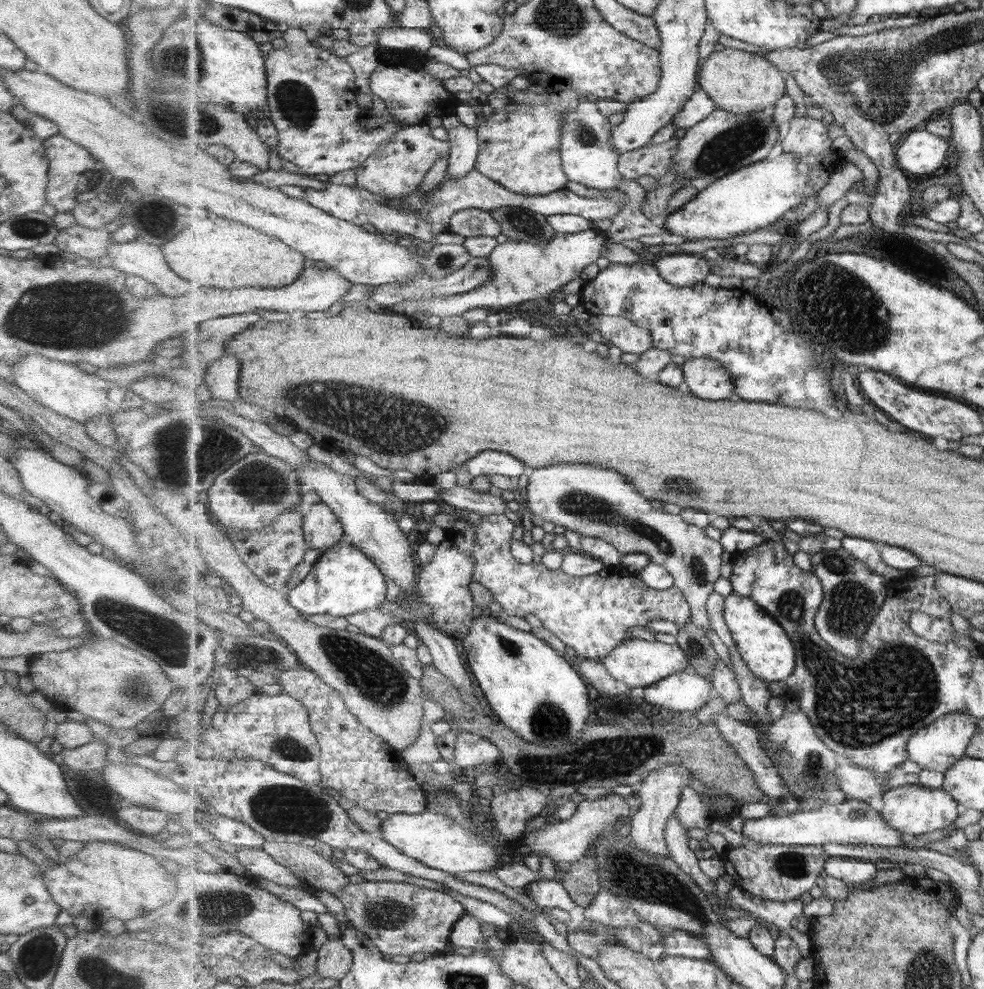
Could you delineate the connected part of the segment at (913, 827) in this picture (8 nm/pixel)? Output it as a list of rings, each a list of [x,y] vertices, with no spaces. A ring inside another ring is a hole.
[[[903,785],[892,788],[883,795],[884,806],[881,810],[883,819],[889,823],[889,827],[905,834],[921,836],[929,832],[937,832],[953,825],[957,816],[961,814],[962,805],[953,799],[947,791],[941,789],[929,789],[922,785]]]

